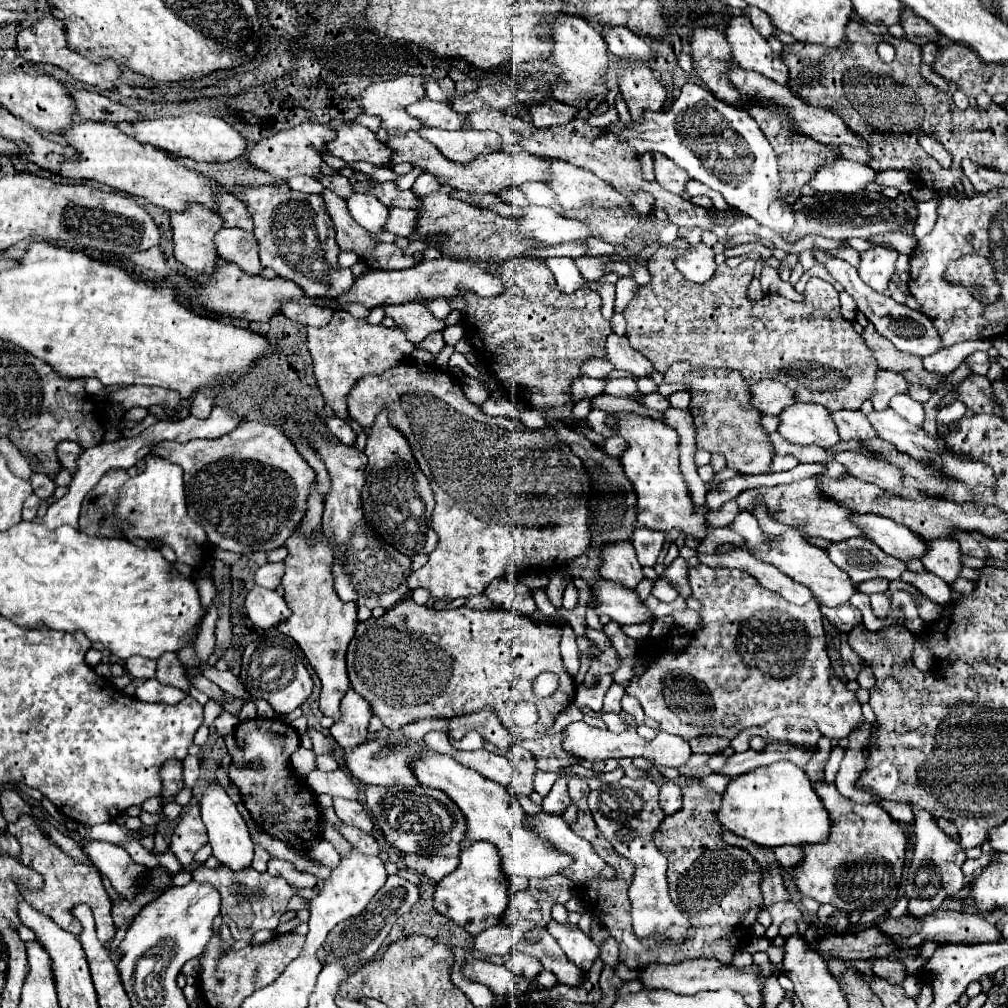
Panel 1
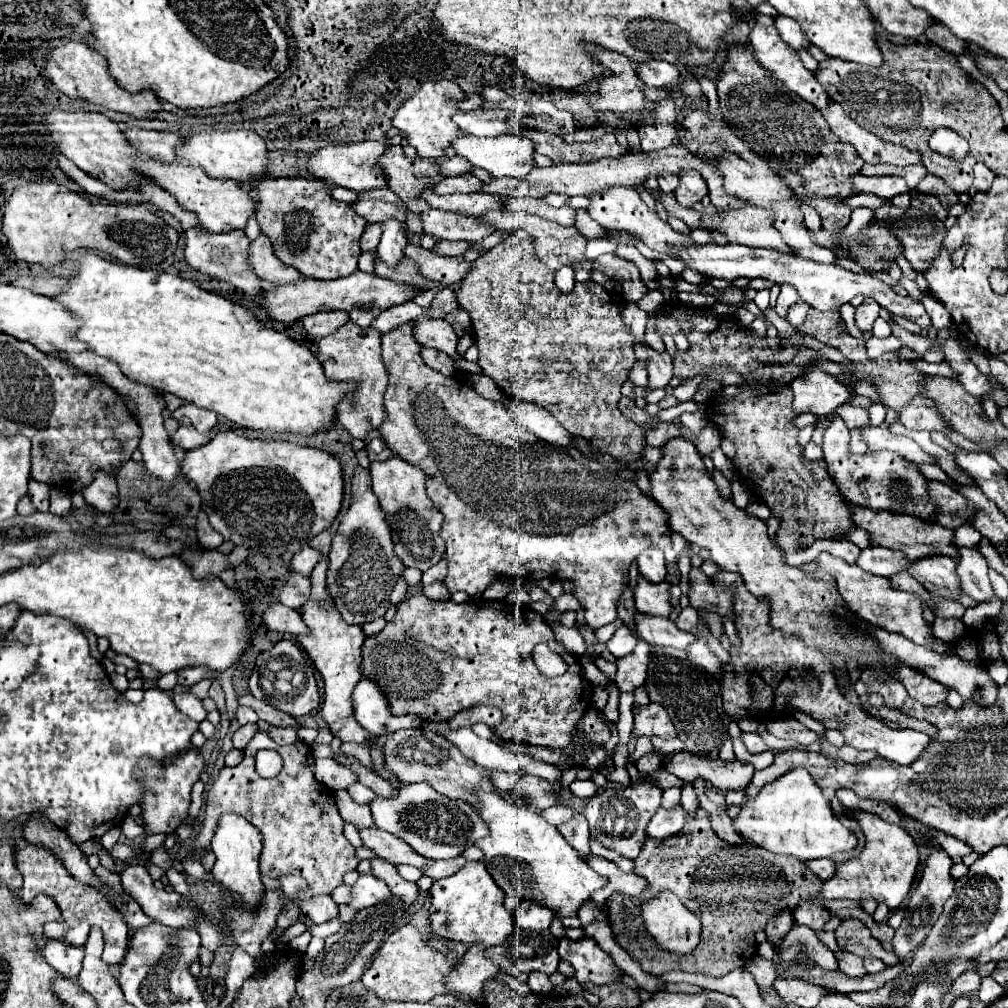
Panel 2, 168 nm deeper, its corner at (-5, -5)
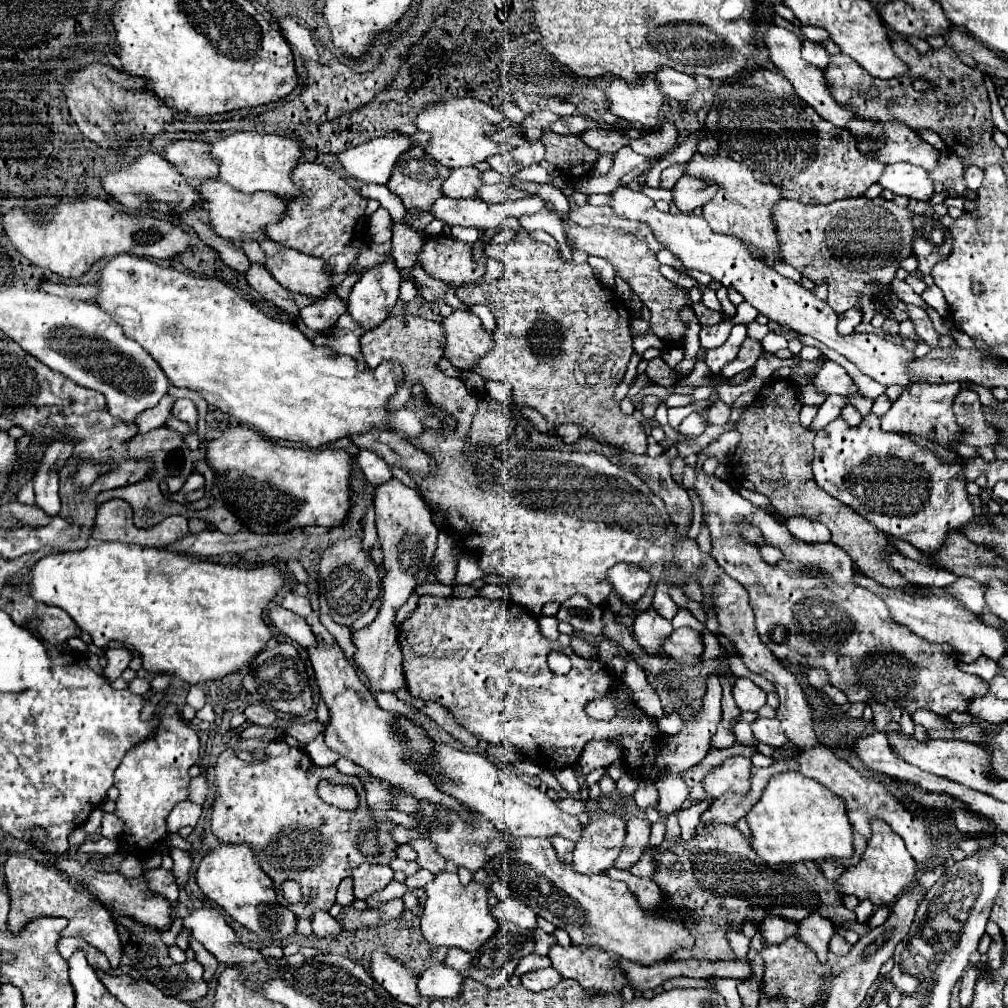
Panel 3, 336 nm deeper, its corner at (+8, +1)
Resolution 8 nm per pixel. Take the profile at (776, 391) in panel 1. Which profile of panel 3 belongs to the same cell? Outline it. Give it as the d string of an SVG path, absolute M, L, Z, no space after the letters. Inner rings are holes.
M828 360L820 368L820 372L810 380L810 384L822 396L830 396L830 394L850 394L850 392L856 390L854 384L852 384L852 378L846 374L846 370L840 364L832 362L832 360Z

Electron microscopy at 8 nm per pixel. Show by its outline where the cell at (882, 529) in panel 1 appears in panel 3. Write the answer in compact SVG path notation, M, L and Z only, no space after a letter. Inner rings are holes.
M956 578L956 582L952 582L950 586L944 586L944 592L974 614L984 610L984 588L972 578Z

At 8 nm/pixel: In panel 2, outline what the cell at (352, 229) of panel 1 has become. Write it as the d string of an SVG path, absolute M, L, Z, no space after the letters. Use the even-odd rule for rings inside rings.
M377 258L375 274L383 276L383 278L389 278L389 280L395 280L395 282L401 282L401 284L411 286L411 288L421 290L421 292L431 290L431 288L439 288L439 284L435 284L435 282L431 282L425 276L419 274L419 264L415 264L415 260L411 260L411 258L403 258L403 262L395 270L387 268L383 264L383 260Z

